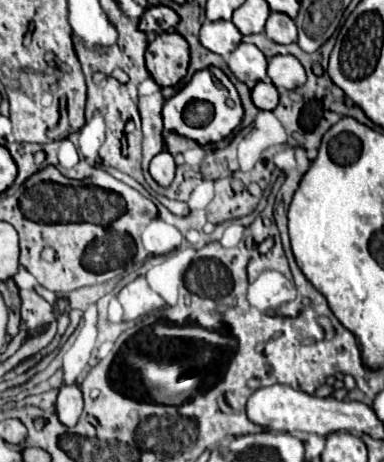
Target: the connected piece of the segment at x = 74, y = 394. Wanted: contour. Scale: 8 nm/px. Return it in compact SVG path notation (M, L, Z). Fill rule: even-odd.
M77 383L73 385L63 385L59 389L59 397L57 397L57 415L59 421L65 425L75 425L81 411L83 411L83 393L81 387Z

